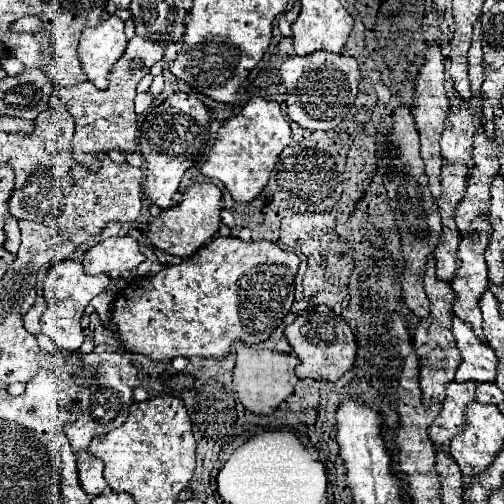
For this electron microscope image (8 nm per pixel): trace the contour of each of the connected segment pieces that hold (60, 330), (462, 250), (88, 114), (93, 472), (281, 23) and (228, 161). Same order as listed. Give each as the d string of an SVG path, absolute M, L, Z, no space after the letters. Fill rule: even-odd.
M60 261L56 267L50 269L48 277L44 279L44 295L48 301L48 309L44 311L44 315L40 319L42 333L48 335L62 349L78 349L84 343L84 335L82 335L82 327L80 327L84 309L96 295L106 291L108 285L110 285L108 275L90 277L84 273L82 263Z
M480 215L472 221L472 231L468 235L462 235L462 241L460 241L460 247L458 247L458 259L460 259L460 265L456 269L456 275L450 283L452 291L454 291L454 305L452 305L452 311L456 317L460 317L462 321L468 321L472 323L474 327L474 333L480 335L484 339L484 333L480 329L480 309L478 309L478 301L480 301L480 293L484 293L484 289L488 289L488 269L486 269L486 261L484 261L484 249L488 247L488 233L490 233L490 221L488 217Z
M132 37L128 41L128 47L124 51L124 57L116 63L116 69L110 77L110 87L106 91L78 91L78 99L74 99L74 87L56 89L58 99L64 101L66 109L76 121L76 133L72 143L72 153L78 163L84 167L98 167L96 155L106 153L110 149L134 151L138 146L139 127L137 114L134 113L134 97L136 97L136 85L138 81L150 71L150 67L164 57L166 45L152 43L142 37Z
M72 437L70 444L76 454L76 469L78 469L78 479L82 489L90 497L98 497L106 491L108 483L104 481L104 463L96 457L88 457L88 445L86 437Z
M290 11L290 13L286 13L286 15L282 15L282 17L278 19L278 27L280 27L280 33L282 33L284 37L292 37L290 25L294 23L296 17L298 17L298 11Z
M252 97L242 113L222 123L216 133L216 141L210 149L208 159L202 163L202 175L210 179L218 179L232 195L234 201L252 201L266 187L270 173L276 165L278 155L284 147L290 145L290 125L282 115L280 105L276 101L266 101L262 97Z

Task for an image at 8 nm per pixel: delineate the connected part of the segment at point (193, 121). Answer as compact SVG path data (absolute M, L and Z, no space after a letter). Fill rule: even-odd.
M188 93L170 95L162 105L154 107L154 111L146 115L140 127L140 153L146 161L144 195L160 209L168 209L174 205L172 195L178 191L184 171L200 161L208 143L208 127L208 109L202 101Z

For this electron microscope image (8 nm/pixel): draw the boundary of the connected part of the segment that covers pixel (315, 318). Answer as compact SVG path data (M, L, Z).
M316 305L314 309L300 313L300 317L286 327L284 335L292 345L292 351L300 359L300 373L296 373L300 379L308 377L338 381L356 361L356 337L352 335L348 323L326 305Z

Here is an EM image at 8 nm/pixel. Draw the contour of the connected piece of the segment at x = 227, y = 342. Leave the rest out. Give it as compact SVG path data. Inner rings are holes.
M216 237L178 265L168 265L156 275L134 277L114 301L112 321L118 327L124 351L146 355L152 361L170 361L174 357L226 357L232 341L250 345L262 343L282 323L294 301L298 265L300 257L280 249L276 243L246 243L236 237Z

